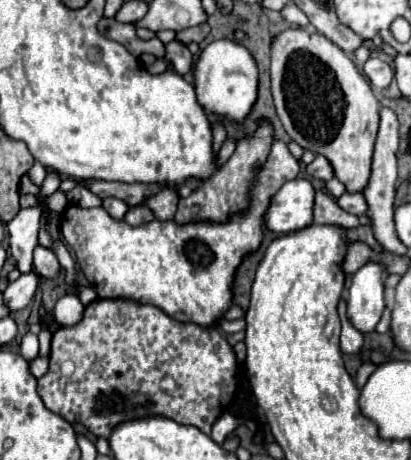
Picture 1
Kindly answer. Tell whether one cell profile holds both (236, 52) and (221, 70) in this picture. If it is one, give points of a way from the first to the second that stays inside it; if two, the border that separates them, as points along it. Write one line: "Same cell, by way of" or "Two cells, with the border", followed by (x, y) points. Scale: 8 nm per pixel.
Same cell, by way of (219, 68)

